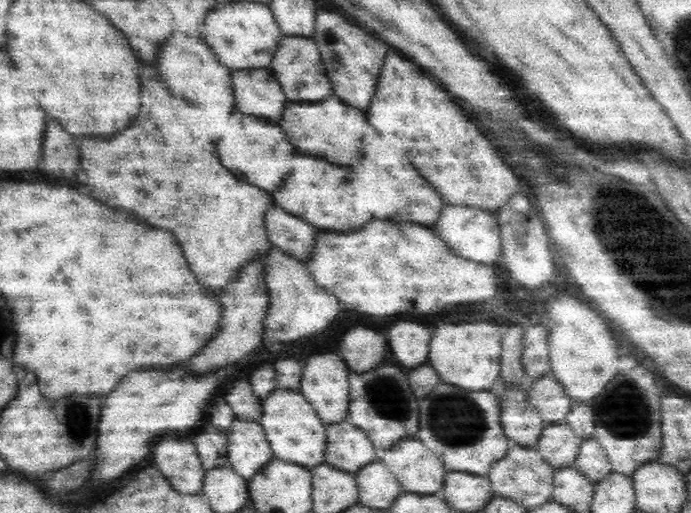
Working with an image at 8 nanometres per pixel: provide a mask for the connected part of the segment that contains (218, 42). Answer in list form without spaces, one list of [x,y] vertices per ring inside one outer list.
[[[232,1],[231,3],[220,3],[218,12],[206,17],[206,39],[214,47],[216,55],[233,69],[271,68],[273,60],[279,50],[284,38],[282,27],[269,5],[252,1]]]

